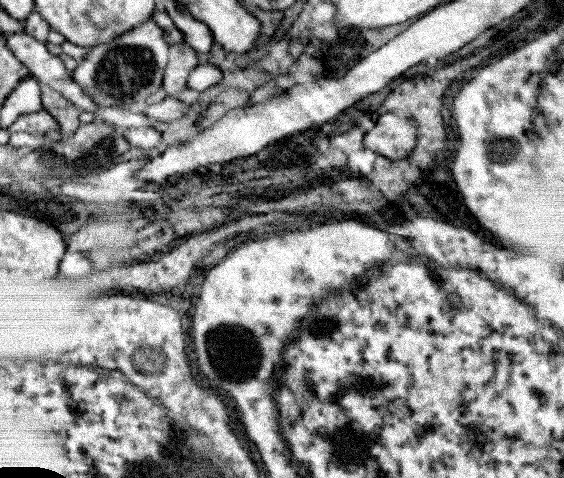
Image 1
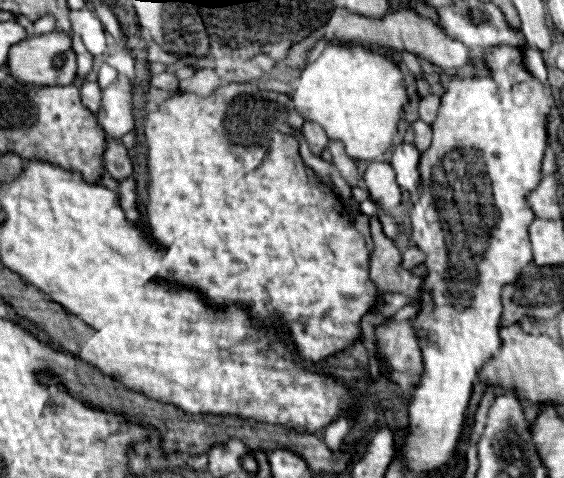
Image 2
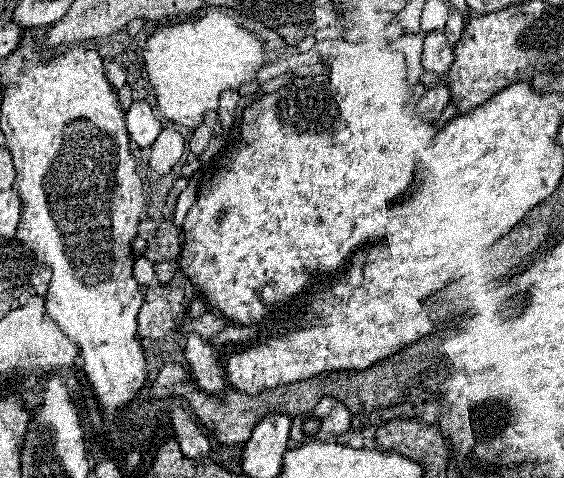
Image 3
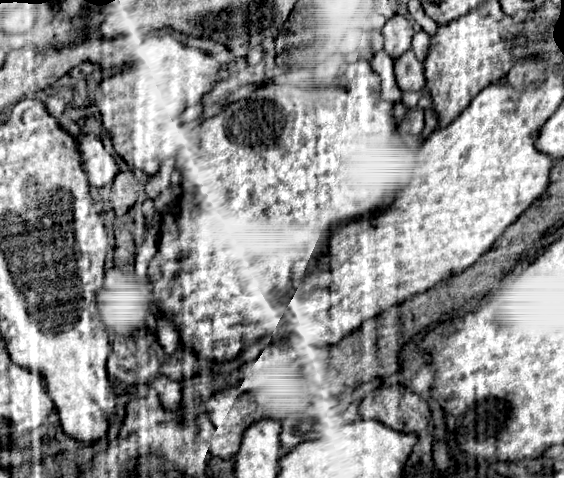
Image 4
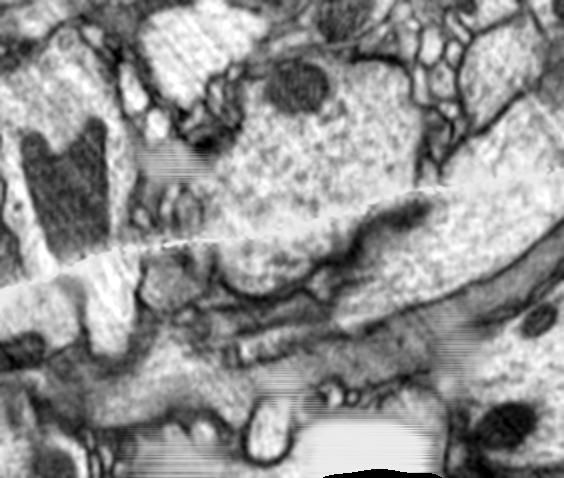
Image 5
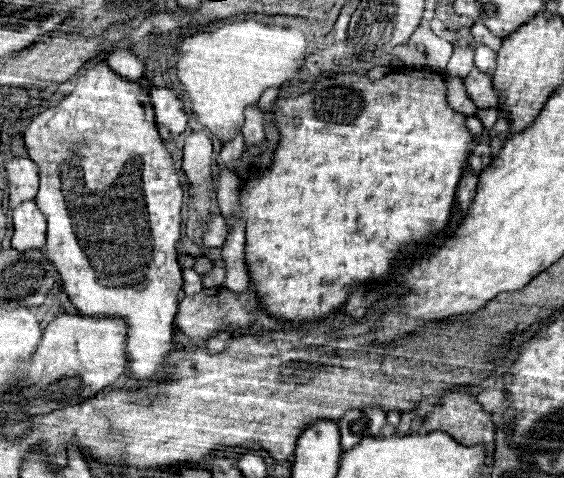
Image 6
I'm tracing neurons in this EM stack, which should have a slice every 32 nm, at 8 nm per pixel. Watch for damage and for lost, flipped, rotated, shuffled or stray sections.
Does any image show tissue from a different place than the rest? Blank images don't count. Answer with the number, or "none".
1

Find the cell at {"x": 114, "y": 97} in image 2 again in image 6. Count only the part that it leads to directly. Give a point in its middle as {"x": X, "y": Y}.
{"x": 481, "y": 88}

